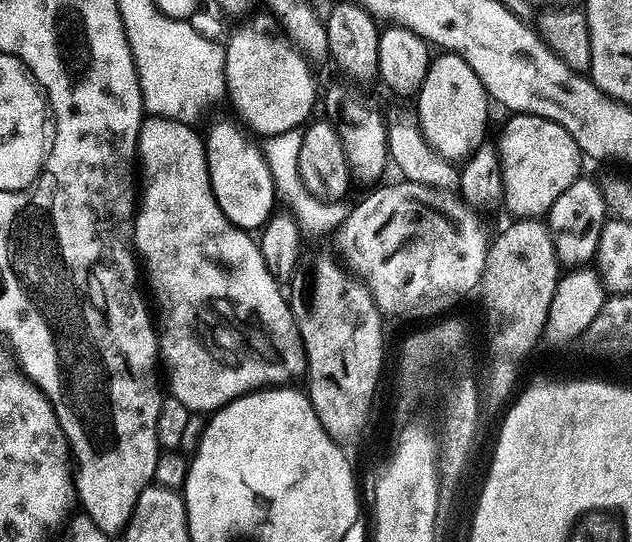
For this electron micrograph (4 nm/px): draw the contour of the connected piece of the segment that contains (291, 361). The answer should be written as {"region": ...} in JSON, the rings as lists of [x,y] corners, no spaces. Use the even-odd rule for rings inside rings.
{"region":[[[148,116],[145,119],[144,124],[140,128],[140,151],[138,153],[138,164],[139,167],[142,169],[142,195],[139,197],[138,200],[138,211],[135,213],[134,216],[134,243],[136,246],[136,251],[138,253],[139,259],[142,261],[142,268],[143,271],[146,273],[146,284],[147,287],[150,289],[152,287],[151,295],[154,297],[156,295],[156,300],[160,303],[160,308],[164,311],[164,324],[162,320],[162,335],[160,336],[160,355],[162,357],[162,364],[163,367],[166,369],[166,384],[168,384],[172,389],[170,389],[171,395],[174,395],[178,398],[178,402],[182,402],[184,404],[185,409],[189,413],[195,414],[195,412],[204,412],[203,414],[211,414],[216,411],[217,408],[223,408],[224,405],[228,404],[232,400],[237,400],[240,396],[247,396],[249,392],[253,390],[260,390],[263,389],[265,386],[276,386],[279,385],[281,382],[288,382],[291,376],[296,376],[305,371],[306,365],[304,363],[304,343],[300,340],[300,331],[296,328],[296,317],[292,315],[292,309],[290,307],[289,301],[286,299],[284,301],[284,296],[282,293],[282,286],[279,284],[278,281],[274,279],[274,277],[270,274],[270,270],[266,266],[266,262],[262,258],[262,254],[260,253],[260,245],[257,243],[255,239],[252,240],[250,237],[247,236],[247,231],[241,230],[237,225],[233,224],[231,220],[228,219],[226,213],[224,213],[224,209],[218,206],[218,202],[216,201],[216,196],[212,192],[212,183],[210,182],[210,178],[208,177],[208,159],[206,158],[206,154],[204,153],[204,140],[202,139],[201,133],[200,136],[198,133],[195,132],[193,125],[191,123],[182,121],[182,120],[167,120],[165,116]],[[244,327],[245,332],[245,340],[244,345],[241,346],[240,349],[236,352],[236,364],[224,364],[221,366],[220,369],[216,372],[216,344],[220,348],[232,348],[236,344],[236,336],[232,332],[220,332],[216,336],[216,328],[240,328]]]}

